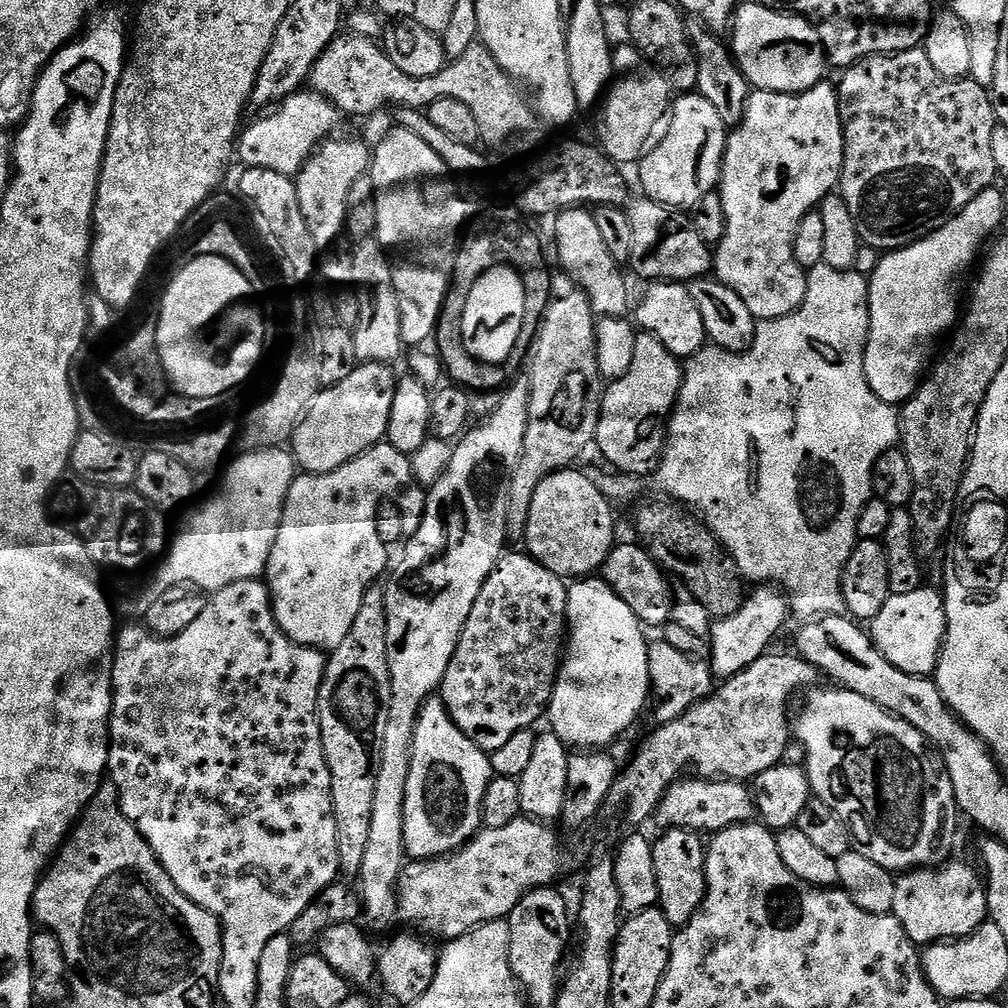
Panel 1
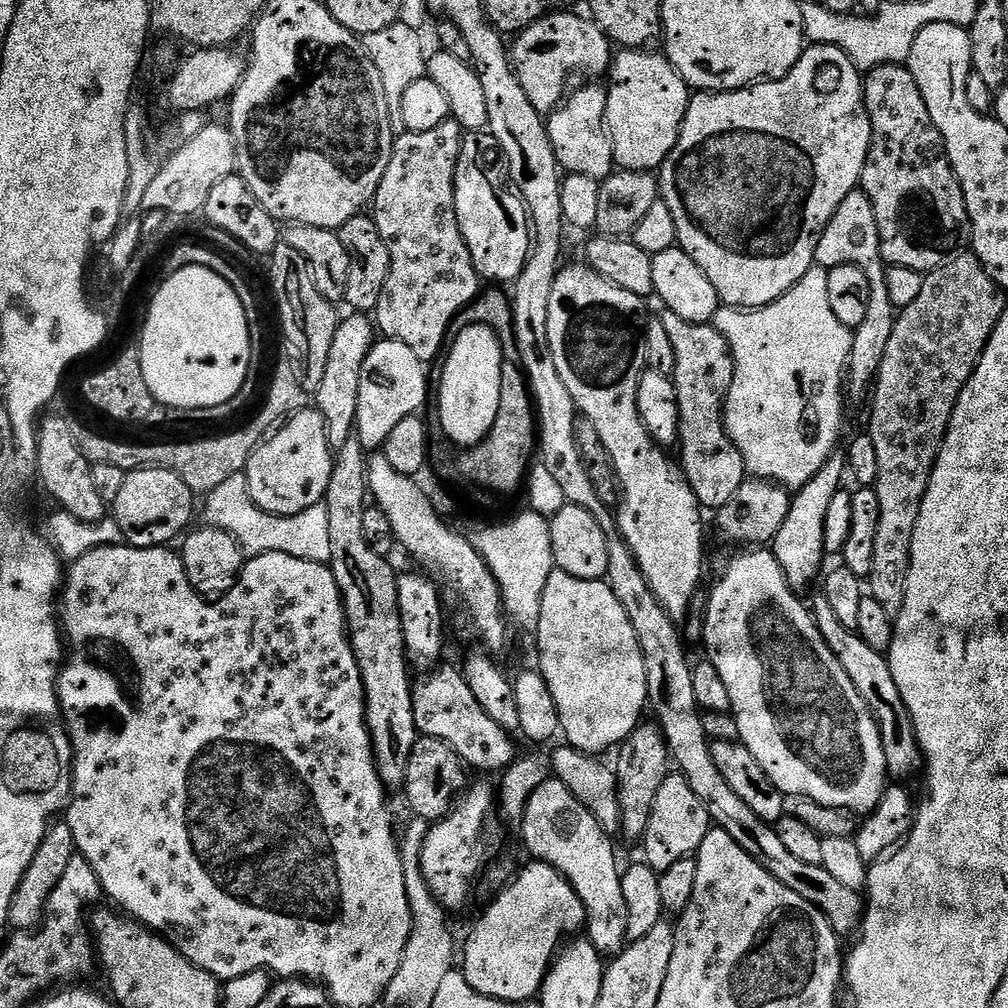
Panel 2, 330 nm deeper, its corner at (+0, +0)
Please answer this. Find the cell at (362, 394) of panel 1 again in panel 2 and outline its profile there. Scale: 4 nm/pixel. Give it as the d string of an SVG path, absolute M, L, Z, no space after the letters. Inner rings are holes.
M315 407L287 417L255 448L248 460L246 475L252 501L264 512L293 516L321 503L330 486L334 450L326 438L326 422Z

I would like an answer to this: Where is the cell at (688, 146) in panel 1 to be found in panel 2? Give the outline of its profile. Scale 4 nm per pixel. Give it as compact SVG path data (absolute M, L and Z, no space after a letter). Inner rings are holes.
M652 50L617 51L610 69L611 76L612 84L607 85L604 123L612 143L613 161L623 170L652 172L659 169L680 137L690 99L687 82L677 74L668 59Z

